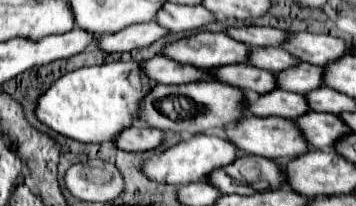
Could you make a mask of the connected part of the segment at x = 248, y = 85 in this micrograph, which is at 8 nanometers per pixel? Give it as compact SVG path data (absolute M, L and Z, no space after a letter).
M250 64L244 66L222 66L220 70L220 82L234 84L250 94L268 94L278 88L276 74L270 70L262 70Z

